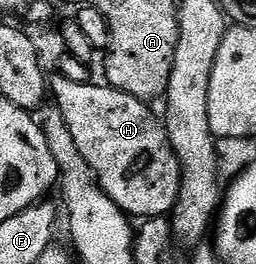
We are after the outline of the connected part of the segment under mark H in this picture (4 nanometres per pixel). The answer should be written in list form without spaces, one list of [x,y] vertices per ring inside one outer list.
[[[61,73],[55,74],[55,79],[53,76],[48,83],[53,102],[60,109],[60,113],[64,113],[64,121],[68,121],[68,133],[72,133],[76,149],[80,149],[84,161],[88,161],[88,165],[94,170],[98,186],[104,193],[108,193],[108,197],[112,197],[112,201],[116,201],[116,205],[125,215],[138,221],[169,216],[180,193],[182,166],[172,149],[163,120],[159,116],[157,119],[146,108],[149,106],[143,100],[123,91],[115,91],[109,85],[97,87],[96,83],[68,81],[68,77]]]

